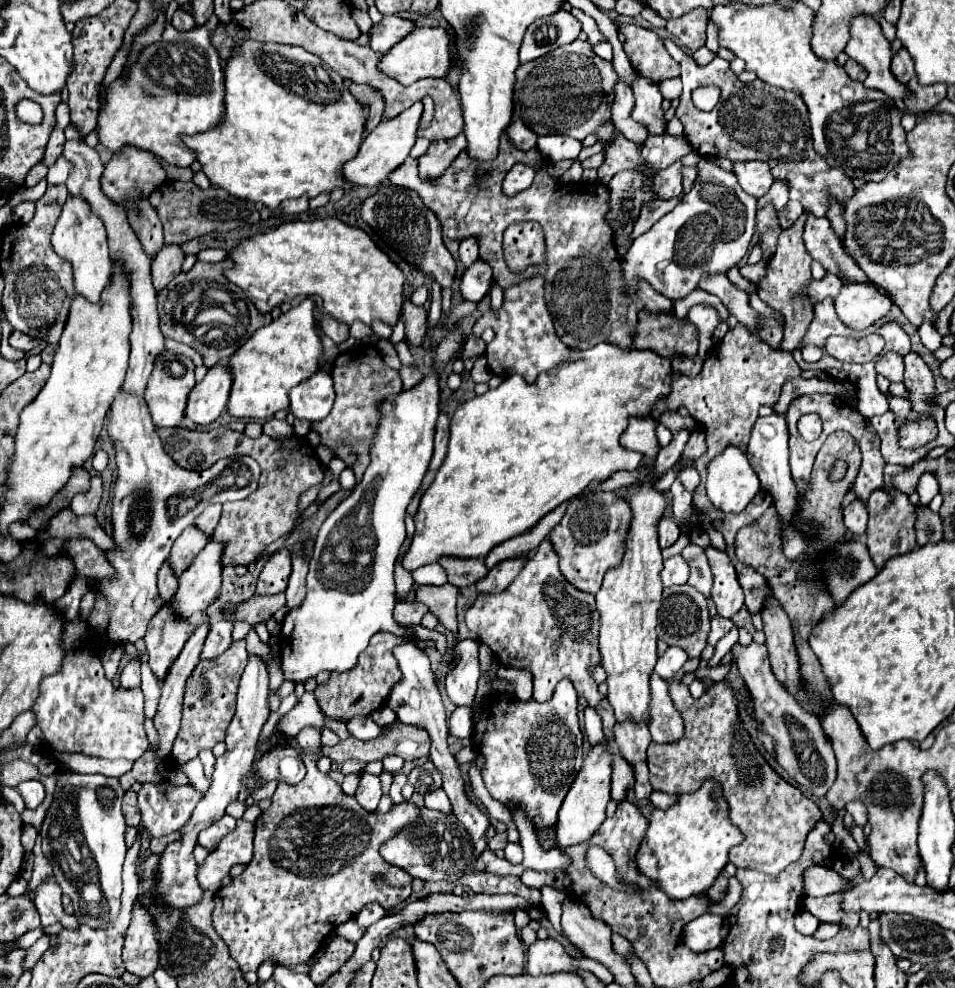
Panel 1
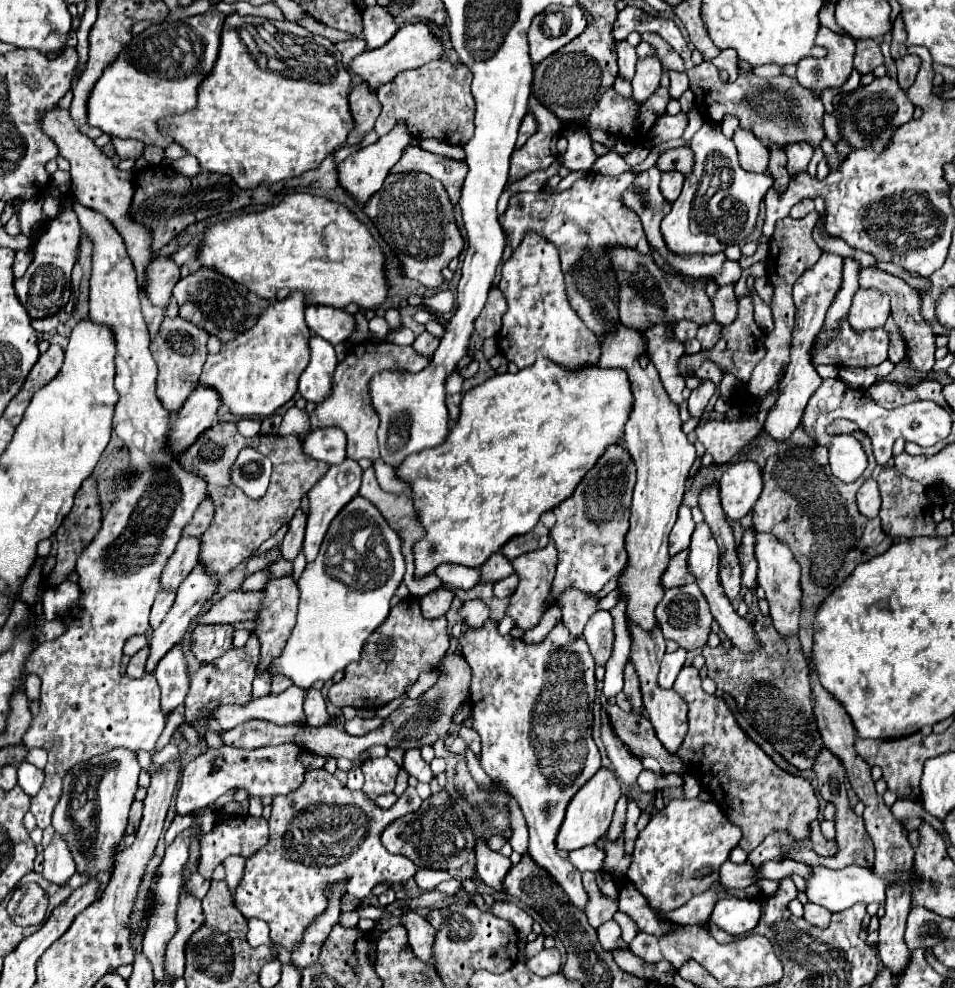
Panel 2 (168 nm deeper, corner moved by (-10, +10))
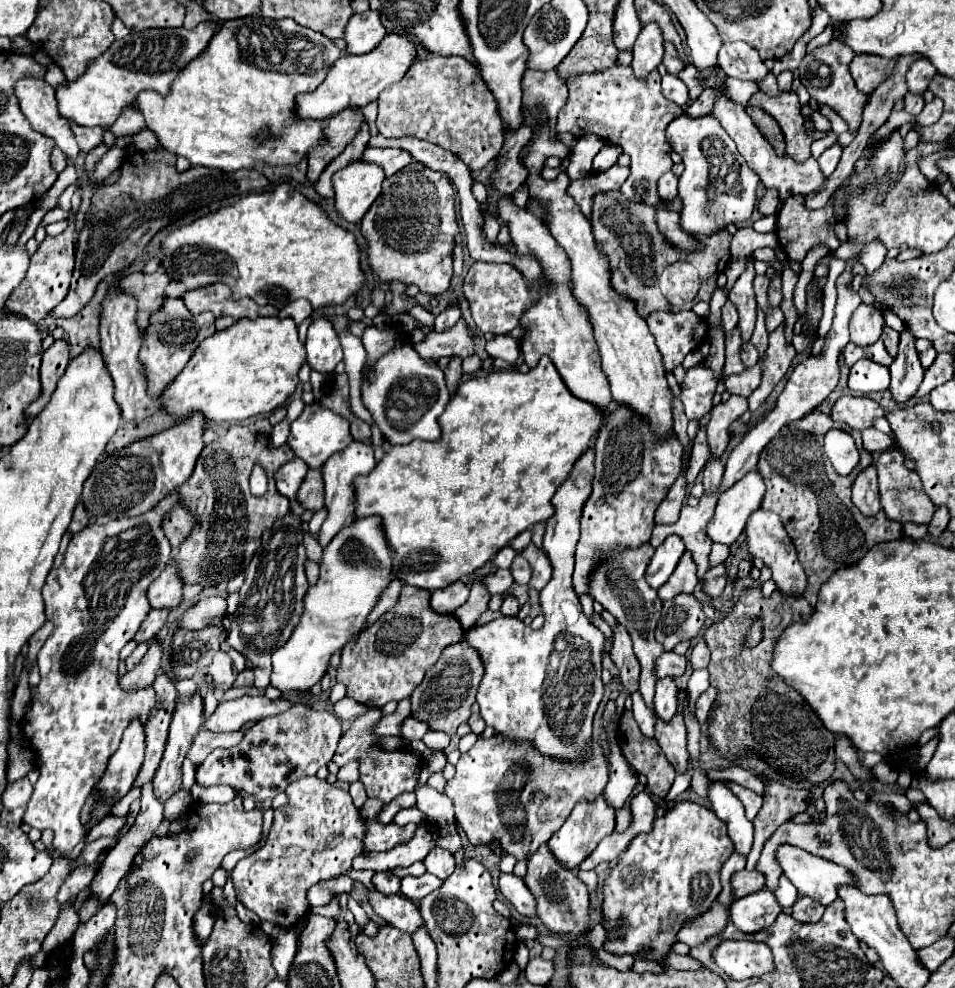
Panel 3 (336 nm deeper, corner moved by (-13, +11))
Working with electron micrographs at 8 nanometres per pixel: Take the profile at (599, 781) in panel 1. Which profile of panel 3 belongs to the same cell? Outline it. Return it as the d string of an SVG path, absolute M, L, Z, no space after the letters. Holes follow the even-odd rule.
M599 794L595 800L579 802L565 820L565 824L557 830L557 834L553 834L553 838L549 838L547 844L557 860L561 860L569 868L577 868L589 856L589 852L593 852L597 844L613 830L615 830L615 808L605 800L603 794Z

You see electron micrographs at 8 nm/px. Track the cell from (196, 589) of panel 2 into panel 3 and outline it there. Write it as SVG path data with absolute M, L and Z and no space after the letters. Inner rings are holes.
M155 640L143 660L121 678L121 688L125 690L135 690L135 688L145 688L151 686L157 678L157 672L161 668L161 656L163 656L163 644L161 640Z

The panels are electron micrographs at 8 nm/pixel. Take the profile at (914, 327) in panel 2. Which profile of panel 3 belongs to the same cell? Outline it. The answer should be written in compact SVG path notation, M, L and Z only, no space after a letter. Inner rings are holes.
M905 324L901 330L899 354L893 360L893 364L889 366L889 370L891 370L889 390L897 402L905 402L911 396L915 396L915 392L919 390L919 386L923 382L925 368L921 366L919 352L915 348L915 340L917 338L913 336L909 324Z

